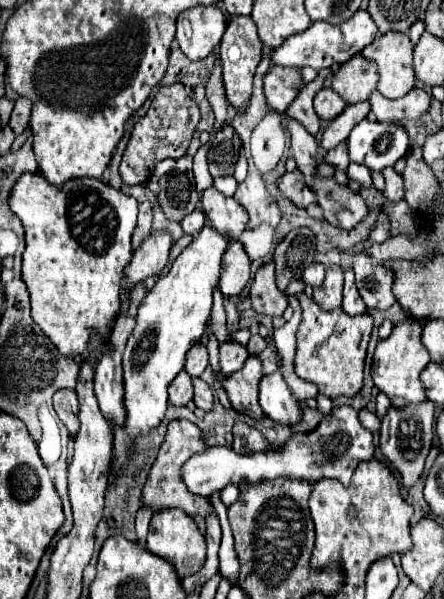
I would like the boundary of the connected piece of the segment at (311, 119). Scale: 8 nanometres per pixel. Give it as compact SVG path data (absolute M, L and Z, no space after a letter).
M322 76L306 84L296 100L286 108L286 116L300 122L312 136L316 136L320 130L320 118L314 112L314 96L318 94L318 90L322 90Z

